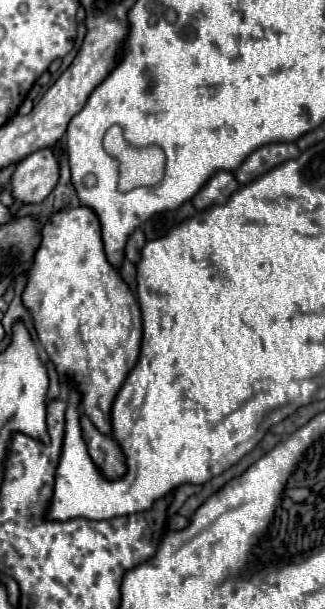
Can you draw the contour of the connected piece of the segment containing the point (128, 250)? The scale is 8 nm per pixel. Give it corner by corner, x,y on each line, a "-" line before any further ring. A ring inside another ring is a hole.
137,229
137,231
129,237
127,247
125,247
125,255
127,255
127,259
129,259
131,263
135,263
135,265
139,263
139,253
141,253
143,245
145,245
145,235
143,235
141,229

